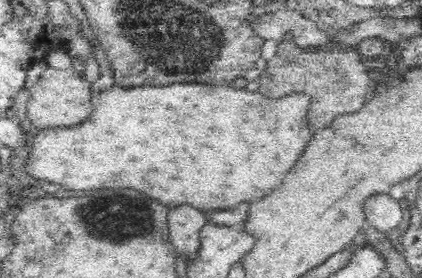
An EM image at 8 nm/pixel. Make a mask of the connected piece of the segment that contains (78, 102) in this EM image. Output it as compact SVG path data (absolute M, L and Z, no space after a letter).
M48 67L37 83L28 90L29 98L25 105L27 118L32 126L36 126L40 130L72 128L72 126L82 124L92 114L90 86L91 83L85 81L84 76L79 76L79 73L73 68L55 70Z

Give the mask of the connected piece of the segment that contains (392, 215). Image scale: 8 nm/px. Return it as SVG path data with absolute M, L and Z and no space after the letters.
M373 194L367 198L363 208L368 225L386 233L402 222L402 208L389 194Z

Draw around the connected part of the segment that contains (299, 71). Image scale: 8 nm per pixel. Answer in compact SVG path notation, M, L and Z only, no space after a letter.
M285 40L278 45L278 52L271 60L267 62L266 70L259 76L256 84L260 84L259 92L262 92L264 96L270 94L270 98L278 98L278 96L286 96L286 94L292 94L292 92L308 92L312 96L312 104L308 108L308 122L314 124L314 126L328 126L338 114L346 114L346 112L354 112L354 110L360 110L366 102L366 90L370 86L370 72L369 62L362 58L360 54L353 48L347 48L347 52L342 52L343 48L334 50L336 56L320 56L320 52L306 52L306 50L298 47L294 41Z

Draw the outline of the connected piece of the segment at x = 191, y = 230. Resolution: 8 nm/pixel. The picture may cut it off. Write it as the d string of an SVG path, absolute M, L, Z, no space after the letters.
M180 204L168 210L168 228L171 243L176 254L180 253L186 261L192 260L200 246L200 231L205 225L206 215L194 206Z

